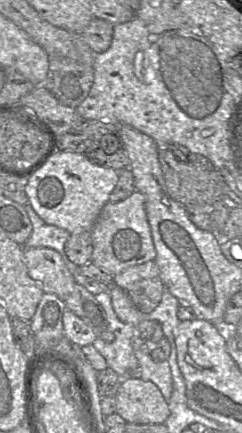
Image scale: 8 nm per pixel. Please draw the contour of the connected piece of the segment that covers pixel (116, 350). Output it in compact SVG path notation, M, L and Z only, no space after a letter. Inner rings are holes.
M108 291L94 296L106 313L107 321L115 335L115 340L108 343L96 338L92 345L104 357L108 367L121 379L131 377L133 373L138 373L138 361L132 347L136 327L119 320L113 309Z

